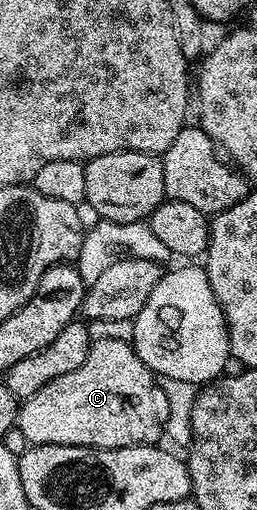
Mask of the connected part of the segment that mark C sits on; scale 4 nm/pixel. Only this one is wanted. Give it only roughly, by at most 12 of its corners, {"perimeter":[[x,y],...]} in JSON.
{"perimeter":[[130,343],[22,401],[31,446],[158,445],[169,403]]}

